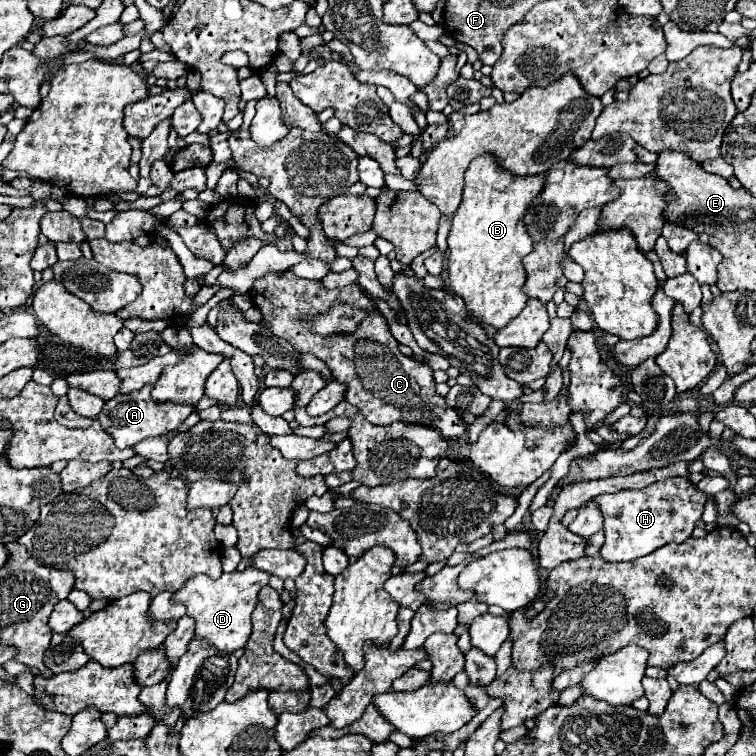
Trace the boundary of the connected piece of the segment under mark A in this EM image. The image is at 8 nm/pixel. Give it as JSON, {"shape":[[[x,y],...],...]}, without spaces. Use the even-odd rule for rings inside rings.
{"shape":[[[144,386],[140,390],[134,390],[132,394],[118,394],[112,400],[104,404],[104,410],[100,412],[100,426],[104,426],[104,432],[108,432],[118,448],[130,448],[136,442],[152,436],[168,436],[170,432],[176,432],[178,426],[196,410],[194,406],[178,406],[178,404],[158,404],[150,398],[152,386]]]}

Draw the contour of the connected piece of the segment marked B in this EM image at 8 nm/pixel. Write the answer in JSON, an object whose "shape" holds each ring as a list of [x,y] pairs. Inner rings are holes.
{"shape":[[[478,156],[466,170],[464,176],[464,194],[462,194],[462,202],[452,218],[452,228],[450,228],[450,236],[448,236],[448,280],[450,284],[444,286],[444,292],[462,296],[466,302],[466,310],[468,310],[468,320],[476,322],[476,324],[488,324],[496,330],[504,328],[512,318],[516,318],[522,308],[528,302],[528,294],[524,292],[524,284],[526,284],[526,268],[522,264],[522,258],[526,254],[530,254],[532,250],[532,240],[522,224],[522,216],[528,208],[528,204],[532,202],[532,198],[536,198],[544,186],[544,174],[536,174],[536,176],[512,176],[510,172],[502,170],[498,166],[496,160],[492,160],[492,156]]]}

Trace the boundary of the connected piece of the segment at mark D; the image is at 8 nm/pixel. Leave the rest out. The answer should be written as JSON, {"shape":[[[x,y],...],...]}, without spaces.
{"shape":[[[246,568],[244,572],[230,572],[230,574],[222,574],[222,578],[210,578],[210,576],[196,576],[190,578],[182,590],[178,590],[172,600],[176,604],[184,604],[186,606],[186,614],[190,618],[194,618],[196,622],[196,630],[194,630],[194,640],[210,640],[212,646],[216,646],[216,650],[232,654],[238,648],[244,648],[250,632],[252,632],[252,624],[250,624],[250,616],[254,612],[256,606],[256,596],[260,592],[262,586],[268,584],[268,574],[258,570],[258,568]]]}

